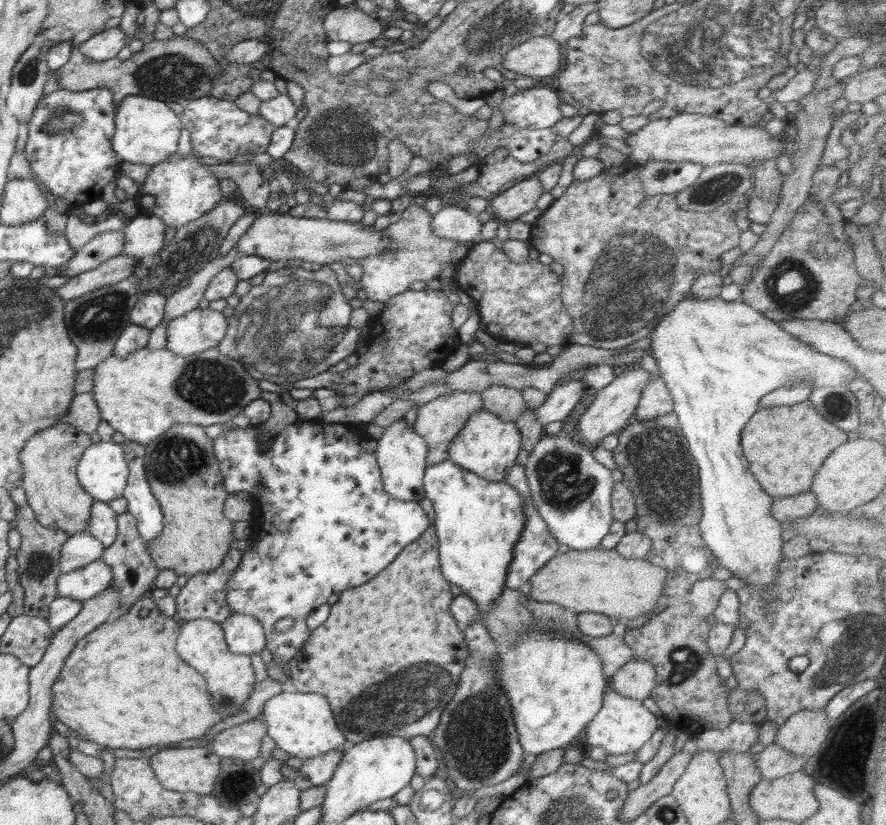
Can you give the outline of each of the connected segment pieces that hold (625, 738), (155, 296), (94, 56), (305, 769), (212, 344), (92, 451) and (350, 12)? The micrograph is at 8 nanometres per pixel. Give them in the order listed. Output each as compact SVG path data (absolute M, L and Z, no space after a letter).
M610 684L605 690L603 705L585 728L585 740L590 746L604 748L607 755L631 754L647 743L658 727L656 715L645 707L641 700L621 695Z
M146 291L137 295L137 303L131 308L130 320L135 325L154 329L162 321L167 298L156 291Z
M117 27L105 28L100 34L95 34L80 44L78 50L84 58L98 63L116 58L118 52L126 46L126 34L120 27Z
M332 751L305 759L304 764L299 768L298 776L292 782L300 791L308 787L326 785L341 763L342 756L343 754Z
M196 308L167 324L166 349L180 356L217 348L228 328L222 311Z
M112 440L92 443L84 450L76 475L94 501L109 503L122 497L129 476L123 448Z
M355 3L338 7L324 18L328 41L342 41L352 45L376 41L384 33L385 27L385 24L364 14Z

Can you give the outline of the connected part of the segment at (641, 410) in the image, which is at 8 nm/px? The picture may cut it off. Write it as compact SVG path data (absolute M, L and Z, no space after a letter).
M658 376L650 379L644 387L633 420L646 421L673 411L673 400L666 383Z

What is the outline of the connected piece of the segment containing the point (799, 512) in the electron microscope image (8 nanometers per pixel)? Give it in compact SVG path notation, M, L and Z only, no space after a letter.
M812 492L796 496L773 497L772 517L780 524L786 524L806 518L819 508L818 500Z

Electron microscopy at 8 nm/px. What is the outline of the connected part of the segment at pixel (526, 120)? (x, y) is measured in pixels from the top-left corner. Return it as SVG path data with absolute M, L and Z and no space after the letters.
M535 87L504 96L499 107L504 122L523 129L545 129L562 120L556 89Z

